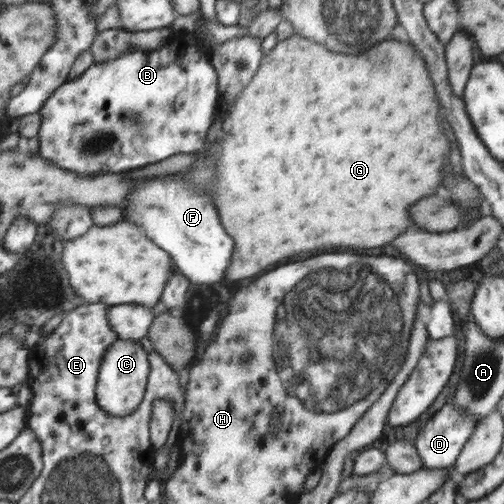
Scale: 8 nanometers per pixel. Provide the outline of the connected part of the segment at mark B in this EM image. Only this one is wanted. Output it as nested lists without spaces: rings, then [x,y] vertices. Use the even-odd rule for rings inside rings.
[[[171,42],[161,50],[129,51],[117,59],[93,62],[85,72],[61,85],[45,102],[40,111],[42,127],[37,154],[56,168],[90,178],[119,175],[167,160],[175,154],[197,154],[205,146],[207,132],[223,98],[219,74],[205,49],[207,47],[201,44],[201,52],[197,46],[195,50],[193,46],[185,50],[181,44]]]

